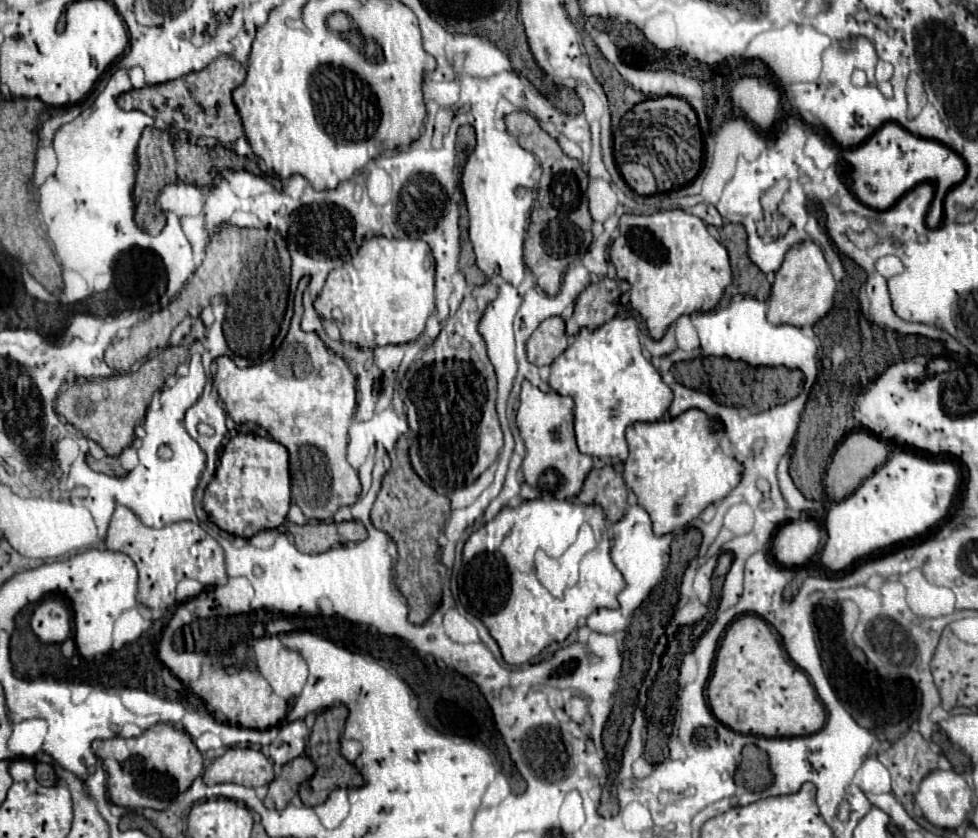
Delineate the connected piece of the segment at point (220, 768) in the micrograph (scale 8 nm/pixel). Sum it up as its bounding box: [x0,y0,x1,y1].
[203,748,275,788]

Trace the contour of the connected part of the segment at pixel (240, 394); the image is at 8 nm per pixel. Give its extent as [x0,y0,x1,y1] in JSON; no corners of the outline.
[215,290,361,520]

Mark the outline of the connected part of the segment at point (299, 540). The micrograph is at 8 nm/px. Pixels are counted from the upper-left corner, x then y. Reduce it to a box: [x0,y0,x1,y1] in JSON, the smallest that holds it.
[287,522,341,552]

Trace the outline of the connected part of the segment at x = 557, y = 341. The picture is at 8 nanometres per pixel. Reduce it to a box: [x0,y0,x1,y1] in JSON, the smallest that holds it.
[527,316,567,366]

